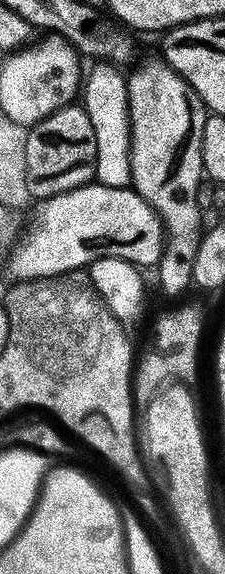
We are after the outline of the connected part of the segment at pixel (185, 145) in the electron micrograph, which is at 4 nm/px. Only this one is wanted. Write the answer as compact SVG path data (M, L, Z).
M155 58L140 64L133 69L134 73L126 76L130 107L130 184L162 219L166 246L156 271L163 294L176 298L193 285L194 258L204 231L204 212L196 202L196 186L204 179L202 134L208 109L196 90L165 60Z

